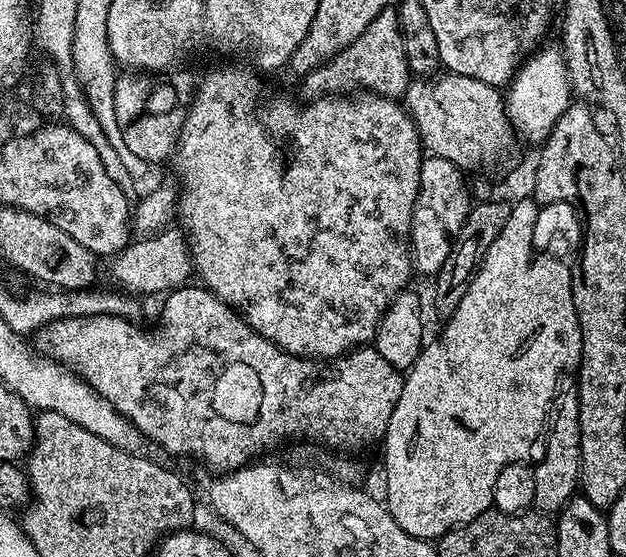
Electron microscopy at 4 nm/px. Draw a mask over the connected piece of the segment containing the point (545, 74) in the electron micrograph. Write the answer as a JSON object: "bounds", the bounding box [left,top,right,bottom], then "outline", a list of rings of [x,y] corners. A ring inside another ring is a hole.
{"bounds":[505,46,572,145],"outline":[[[557,46],[546,47],[533,52],[518,68],[505,92],[506,112],[519,136],[530,135],[535,145],[541,144],[550,135],[556,121],[566,112],[572,102],[570,77],[566,73],[563,52]],[[510,91],[510,92],[509,92]]]}

